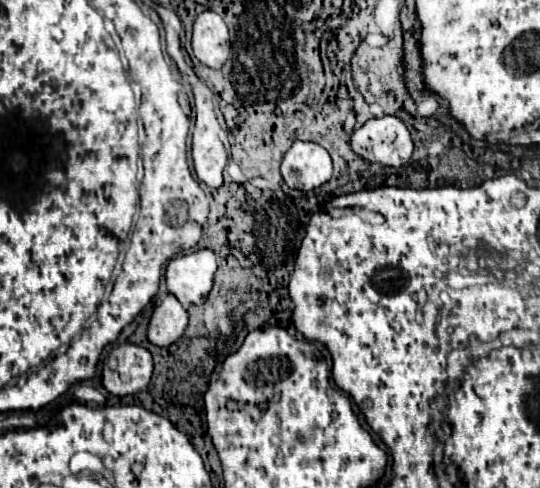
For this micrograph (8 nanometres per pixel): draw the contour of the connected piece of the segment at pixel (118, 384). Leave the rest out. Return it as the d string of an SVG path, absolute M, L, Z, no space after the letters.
M125 343L115 347L103 363L103 385L113 395L133 395L147 389L153 357L145 347Z

